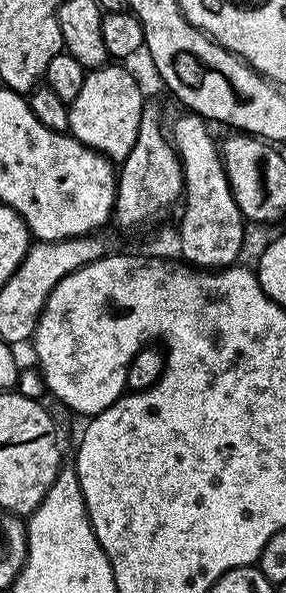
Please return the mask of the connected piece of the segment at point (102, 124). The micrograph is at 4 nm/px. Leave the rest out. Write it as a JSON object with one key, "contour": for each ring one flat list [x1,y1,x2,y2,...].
{"contour":[[108,63,99,69,93,69,85,75,85,83,81,83,81,91,77,94,77,99,69,102,69,133,76,137,85,147,94,149,97,153,102,153,108,157,112,163,122,163,133,151,133,143,137,143,137,127,141,127,141,111,145,104,143,89,139,86,139,81,127,69,122,69,122,64]]}

